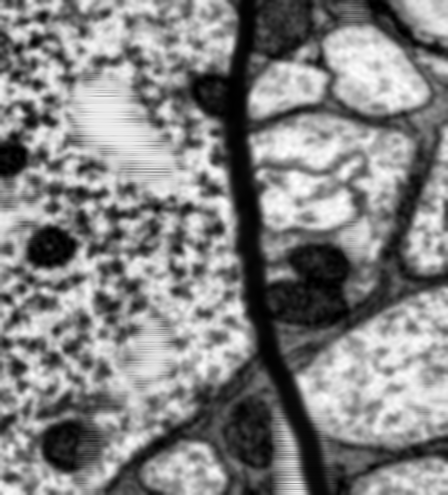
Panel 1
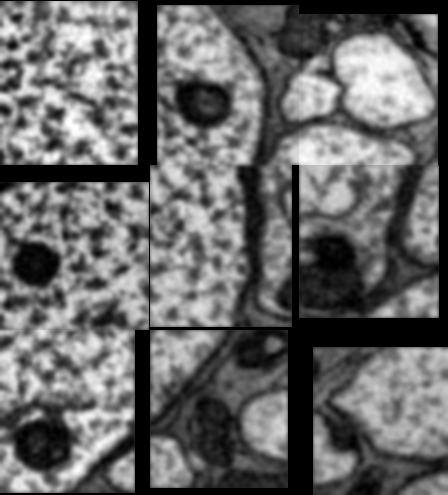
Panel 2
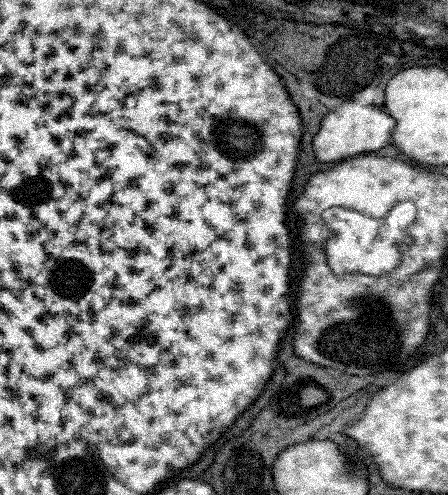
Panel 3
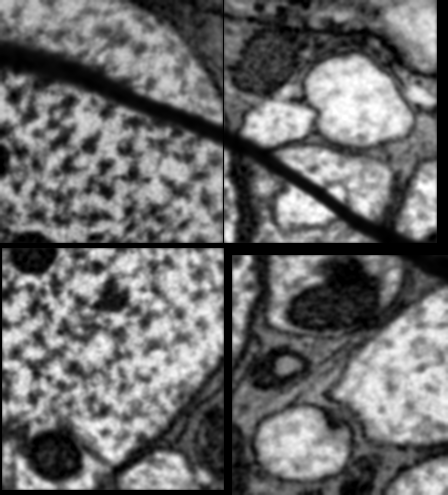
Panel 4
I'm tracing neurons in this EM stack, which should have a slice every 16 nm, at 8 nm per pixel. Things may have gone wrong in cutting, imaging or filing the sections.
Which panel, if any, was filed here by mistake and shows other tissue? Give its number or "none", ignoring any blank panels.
none

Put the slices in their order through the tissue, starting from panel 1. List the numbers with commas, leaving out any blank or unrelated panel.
1, 2, 3, 4

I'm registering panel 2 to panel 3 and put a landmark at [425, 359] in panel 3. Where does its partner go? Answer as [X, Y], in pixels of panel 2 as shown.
[386, 297]

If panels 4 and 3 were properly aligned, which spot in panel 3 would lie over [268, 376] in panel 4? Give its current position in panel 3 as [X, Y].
[292, 405]

